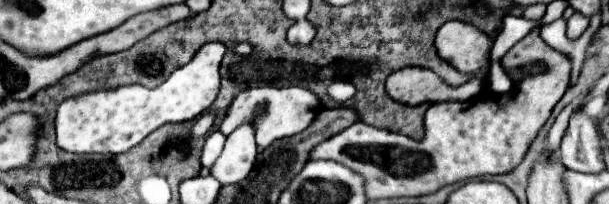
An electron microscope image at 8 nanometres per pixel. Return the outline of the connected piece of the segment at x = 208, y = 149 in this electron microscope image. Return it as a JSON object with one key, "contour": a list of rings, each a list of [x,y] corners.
{"contour":[[[214,131],[214,133],[208,135],[208,139],[204,143],[204,149],[202,149],[202,165],[204,167],[212,167],[212,163],[218,159],[218,155],[224,149],[224,143],[226,143],[226,135],[224,133]]]}

